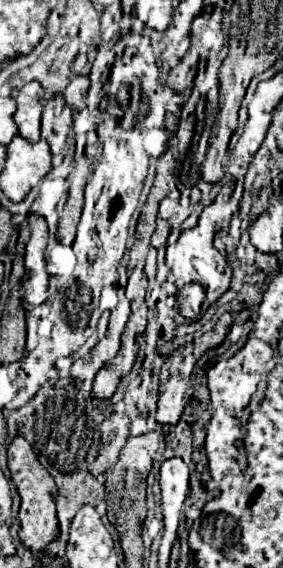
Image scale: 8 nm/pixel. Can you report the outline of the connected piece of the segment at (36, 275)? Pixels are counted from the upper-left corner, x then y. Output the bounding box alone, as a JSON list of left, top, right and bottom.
[25,217,49,305]

